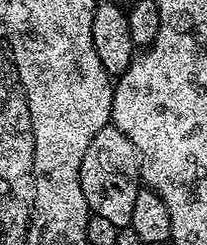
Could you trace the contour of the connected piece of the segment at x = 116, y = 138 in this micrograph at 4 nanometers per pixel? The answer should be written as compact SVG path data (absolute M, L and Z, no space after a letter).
M108 124L93 136L89 148L85 148L85 160L81 160L81 192L85 192L85 201L91 214L101 216L102 219L108 219L110 223L119 228L130 227L133 220L133 204L137 200L137 192L141 188L141 159L135 152L135 146L116 126Z

